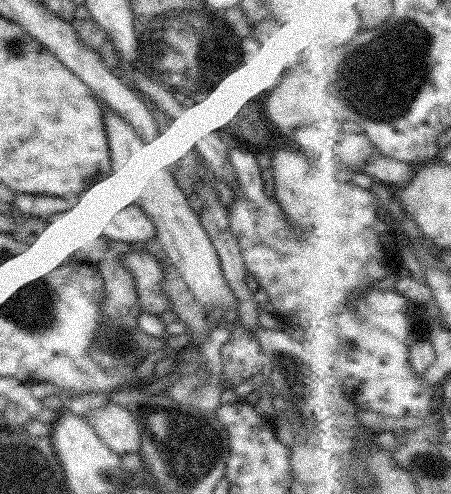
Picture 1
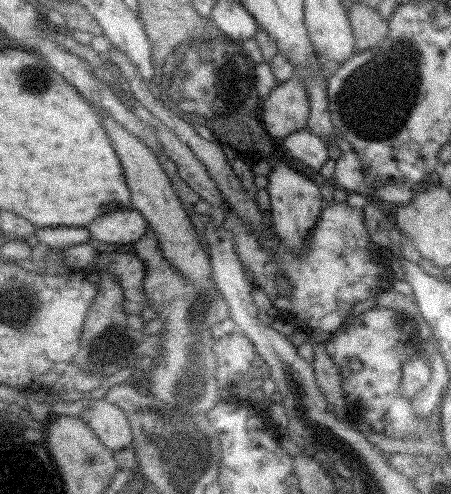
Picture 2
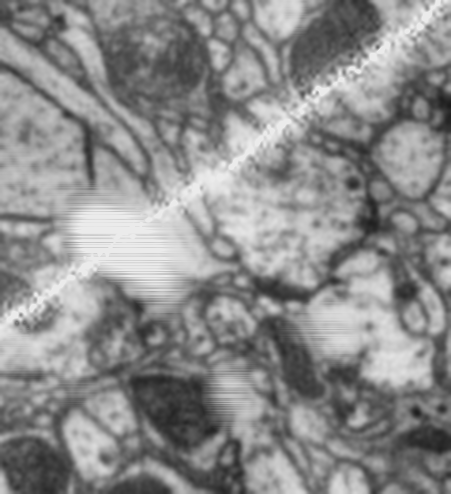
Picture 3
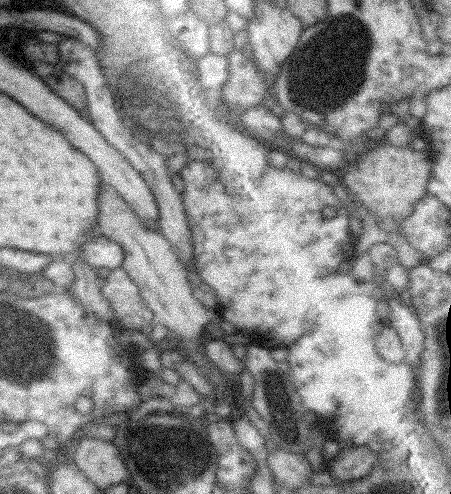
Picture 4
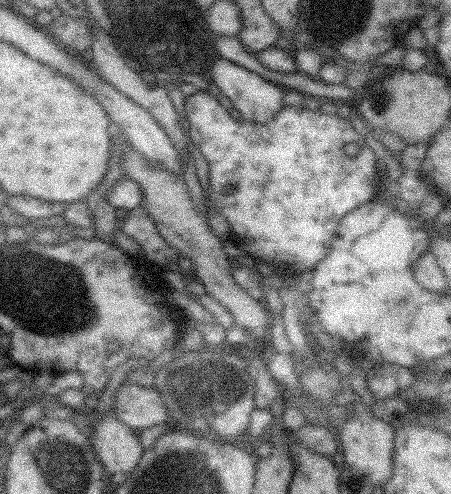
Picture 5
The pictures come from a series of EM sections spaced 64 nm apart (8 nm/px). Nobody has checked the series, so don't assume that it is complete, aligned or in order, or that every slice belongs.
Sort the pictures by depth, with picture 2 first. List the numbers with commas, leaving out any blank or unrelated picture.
2, 1, 3, 4, 5

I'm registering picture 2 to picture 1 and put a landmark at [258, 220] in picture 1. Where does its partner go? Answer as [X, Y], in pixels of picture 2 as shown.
[252, 221]

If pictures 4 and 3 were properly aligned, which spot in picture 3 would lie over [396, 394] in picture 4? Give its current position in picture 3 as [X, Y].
[426, 360]

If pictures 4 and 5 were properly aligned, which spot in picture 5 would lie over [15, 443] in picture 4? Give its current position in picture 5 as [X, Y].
[47, 391]

